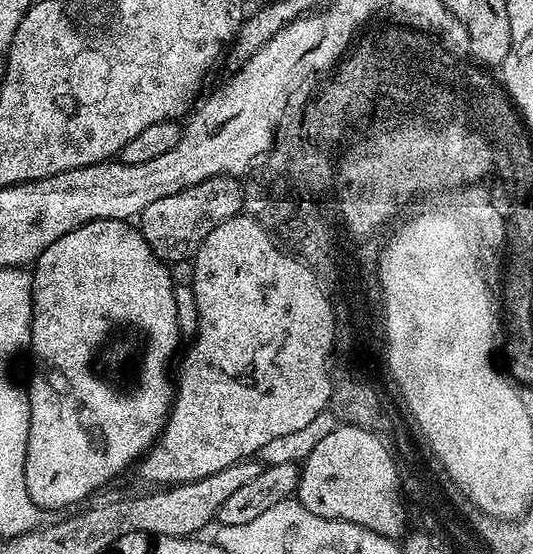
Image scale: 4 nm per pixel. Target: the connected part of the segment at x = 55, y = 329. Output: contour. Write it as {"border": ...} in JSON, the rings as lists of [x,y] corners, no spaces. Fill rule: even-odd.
{"border":[[[97,219],[80,229],[72,229],[72,233],[64,233],[60,241],[52,241],[40,253],[40,257],[32,264],[34,280],[34,320],[30,326],[28,351],[34,356],[30,359],[30,429],[28,435],[28,453],[26,454],[26,472],[24,481],[28,485],[28,497],[43,512],[58,511],[61,507],[70,507],[81,499],[89,497],[93,491],[110,483],[126,466],[137,464],[138,460],[150,450],[150,446],[158,440],[162,426],[170,415],[170,405],[174,402],[172,371],[169,371],[170,358],[180,344],[178,321],[176,319],[176,297],[174,296],[175,276],[170,276],[171,268],[154,256],[153,249],[144,241],[141,230],[125,219]]]}

